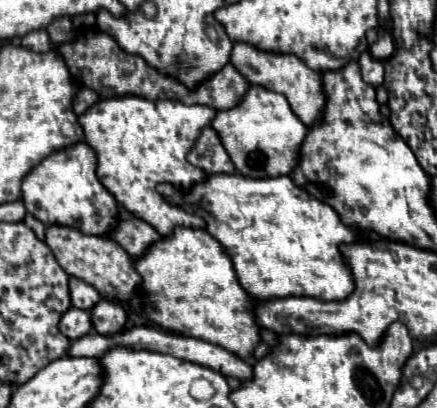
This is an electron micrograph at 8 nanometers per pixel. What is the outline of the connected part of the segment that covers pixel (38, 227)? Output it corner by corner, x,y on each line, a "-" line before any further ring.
27,214
27,216
25,216
25,224
35,232
35,236
37,236
39,240
45,240
45,224
43,224
43,222
39,222
37,218
33,218
31,214

